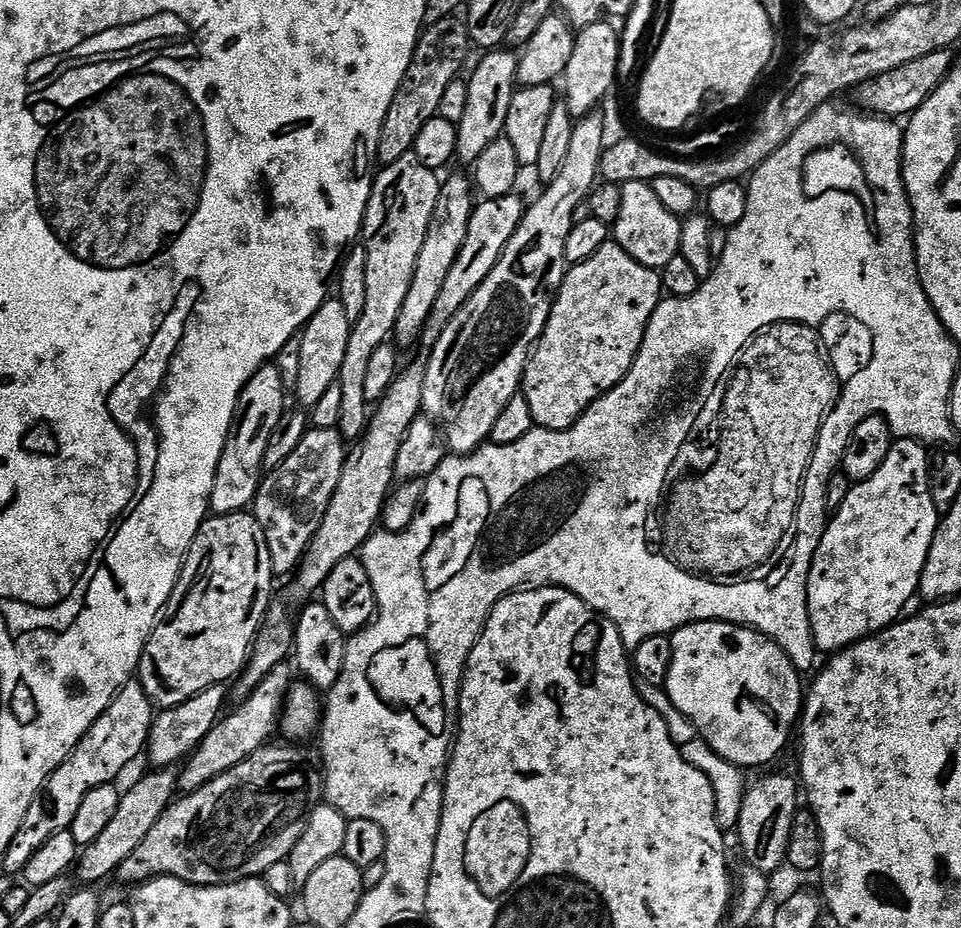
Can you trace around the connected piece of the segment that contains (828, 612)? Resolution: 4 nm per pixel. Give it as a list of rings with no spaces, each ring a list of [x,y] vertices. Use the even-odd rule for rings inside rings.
[[[897,439],[893,443],[890,454],[886,454],[886,462],[870,478],[853,483],[849,487],[846,498],[842,506],[831,513],[830,519],[824,525],[824,533],[818,542],[818,550],[812,559],[812,565],[808,571],[808,613],[810,614],[810,626],[812,627],[812,637],[816,643],[817,649],[821,653],[835,654],[841,648],[848,648],[851,644],[856,644],[859,640],[865,640],[874,632],[880,632],[881,629],[888,627],[901,619],[904,607],[908,604],[908,599],[917,595],[920,586],[920,575],[926,566],[926,558],[930,554],[930,546],[934,542],[936,527],[940,524],[941,513],[937,512],[932,501],[932,485],[930,483],[930,456],[928,460],[929,449],[921,441]]]

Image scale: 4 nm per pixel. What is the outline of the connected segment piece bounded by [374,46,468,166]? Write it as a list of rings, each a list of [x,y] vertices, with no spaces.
[[[417,47],[414,58],[410,62],[410,66],[406,70],[406,74],[402,78],[402,86],[398,86],[398,94],[394,94],[394,102],[390,106],[390,110],[384,119],[384,129],[380,131],[380,140],[374,146],[374,156],[381,165],[387,166],[398,162],[398,158],[409,155],[415,149],[416,138],[422,131],[422,126],[426,126],[426,122],[430,122],[430,118],[438,115],[440,108],[439,103],[442,100],[442,94],[446,88],[457,80],[461,75],[460,67],[464,64],[468,52],[464,48],[424,48]]]

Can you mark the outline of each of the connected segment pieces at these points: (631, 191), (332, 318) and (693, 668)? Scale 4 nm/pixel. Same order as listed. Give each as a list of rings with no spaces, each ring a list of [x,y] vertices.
[[[649,181],[626,182],[619,185],[621,205],[614,225],[614,242],[647,268],[662,270],[675,256],[680,255],[682,242],[681,217],[670,214],[666,205],[658,198],[655,187]]]
[[[329,298],[309,317],[299,333],[300,365],[296,368],[296,400],[306,410],[312,410],[325,397],[326,390],[338,383],[353,323],[353,317],[339,298]]]
[[[699,620],[693,624],[687,624],[677,628],[670,636],[672,642],[672,661],[670,662],[670,672],[666,691],[670,702],[686,714],[686,718],[696,728],[696,735],[700,737],[712,748],[714,754],[723,758],[726,762],[736,764],[743,770],[749,768],[760,768],[763,764],[768,764],[784,747],[788,744],[788,735],[793,735],[798,721],[802,715],[802,705],[806,699],[805,685],[800,685],[802,680],[801,673],[797,672],[796,667],[790,662],[790,658],[781,648],[776,645],[770,637],[763,636],[755,628],[746,628],[743,624],[728,624],[725,620]]]

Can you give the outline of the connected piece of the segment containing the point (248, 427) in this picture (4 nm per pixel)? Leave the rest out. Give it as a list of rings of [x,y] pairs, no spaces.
[[[275,363],[263,364],[244,384],[234,410],[228,441],[218,462],[218,474],[214,478],[214,490],[210,508],[215,515],[225,516],[251,509],[256,502],[260,482],[265,475],[266,446],[270,446],[270,434],[286,414],[284,408],[284,376]]]

